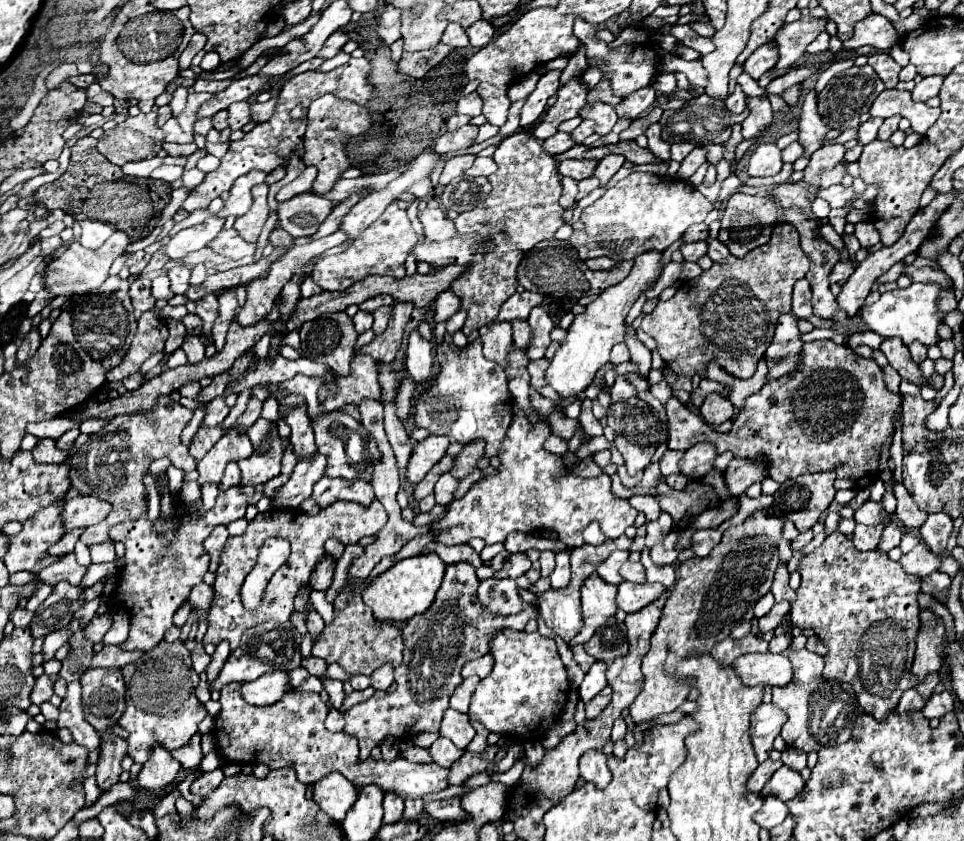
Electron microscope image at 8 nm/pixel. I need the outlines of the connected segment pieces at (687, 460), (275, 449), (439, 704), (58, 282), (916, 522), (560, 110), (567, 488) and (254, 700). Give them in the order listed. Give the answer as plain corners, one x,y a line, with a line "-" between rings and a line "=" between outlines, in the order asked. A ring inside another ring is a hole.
697,443
685,451
679,461
681,473
689,479
701,479
709,469
713,469
713,459
717,457
715,447
711,443
=
271,423
267,437
271,439
267,451
253,451
249,459
237,463
241,469
241,485
263,485
281,473
281,457
289,441
279,437
277,423
=
459,561
447,565
443,583
437,591
433,607
425,615
415,615
403,627
403,663
395,669
395,693
375,691
367,701
357,703
345,711
345,733
357,737
361,759
367,759
371,749
385,737
409,739
423,731
439,731
443,713
449,709
449,697
463,683
461,669
467,661
479,659
489,653
489,641
503,629
523,631
529,619
539,619
539,609
525,603
517,615
493,615
481,607
477,599
479,579
475,567
=
115,231
99,249
85,249
81,247
81,243
73,243
71,247
67,247
65,253
61,253
57,259
53,259
47,265
45,271
45,289
51,291
53,295
77,295
77,293
87,293
95,287
99,287
107,275
109,275
109,267
111,263
125,253
125,247
129,243
129,237
123,231
=
901,483
893,485
893,495
897,497
897,517
899,517
899,521
909,529
919,529
925,523
927,513
921,511
911,499
903,499
903,485
=
573,77
571,81
567,81
557,93
557,103
549,107
543,121
533,129
533,135
539,139
547,139
549,135
557,133
559,123
579,115
579,109
585,105
587,93
589,87
581,81
581,77
=
513,417
497,455
501,459
497,473
479,479
463,499
449,505
445,519
431,525
431,529
437,531
435,541
445,545
461,545
471,537
481,537
491,545
503,543
513,531
539,533
541,529
555,529
559,539
573,549
585,543
583,529
591,521
597,521
609,539
621,537
625,529
633,525
637,511
629,507
629,501
613,497
609,475
583,479
567,473
563,459
543,449
543,441
549,435
551,431
545,421
539,421
535,429
529,429
525,417
=
271,671
261,675
261,679
249,681
241,685
241,695
251,705
269,705
277,703
285,695
285,687
289,683
289,677
285,671

